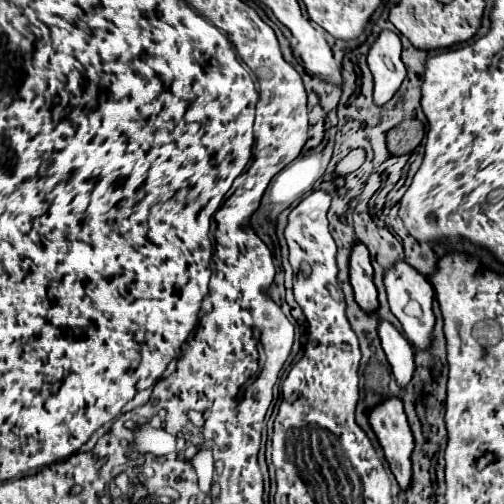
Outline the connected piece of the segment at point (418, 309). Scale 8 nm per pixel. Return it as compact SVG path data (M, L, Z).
M398 263L396 267L388 269L384 283L386 283L386 291L388 291L390 309L396 315L396 319L402 323L406 339L420 351L432 349L434 325L436 325L436 317L432 311L432 301L434 301L432 285L416 269L408 267L408 263Z

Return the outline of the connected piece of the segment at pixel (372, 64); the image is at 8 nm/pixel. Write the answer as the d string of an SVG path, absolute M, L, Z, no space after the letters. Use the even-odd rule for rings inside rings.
M382 31L368 53L368 67L374 75L374 103L378 107L388 103L406 79L406 67L400 53L400 37L392 31Z

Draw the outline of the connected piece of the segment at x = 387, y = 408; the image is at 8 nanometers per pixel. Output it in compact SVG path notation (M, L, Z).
M388 399L372 409L370 423L384 449L386 461L402 491L412 487L414 435L400 399Z

